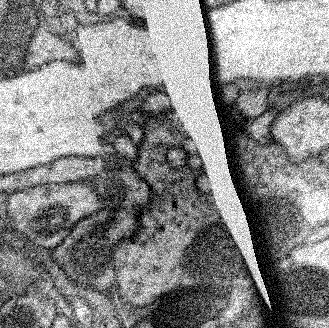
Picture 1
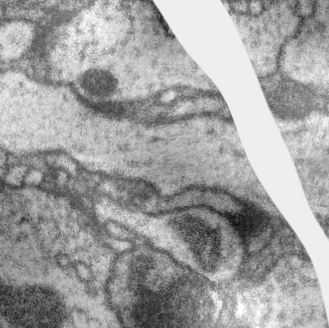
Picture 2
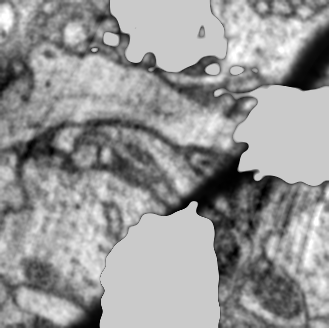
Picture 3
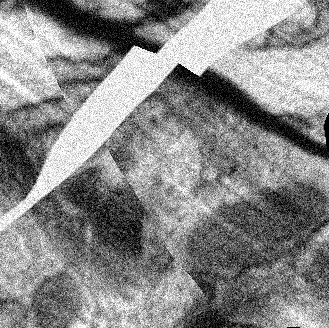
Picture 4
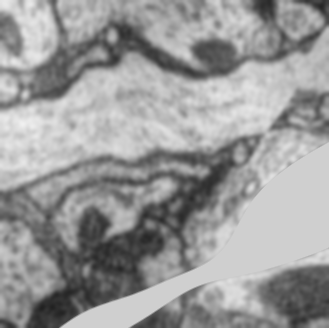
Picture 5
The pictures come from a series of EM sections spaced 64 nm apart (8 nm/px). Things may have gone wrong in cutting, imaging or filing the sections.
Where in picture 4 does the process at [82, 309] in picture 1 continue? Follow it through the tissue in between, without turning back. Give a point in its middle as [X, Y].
[126, 323]

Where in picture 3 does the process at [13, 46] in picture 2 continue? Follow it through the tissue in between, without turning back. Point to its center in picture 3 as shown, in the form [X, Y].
[76, 31]

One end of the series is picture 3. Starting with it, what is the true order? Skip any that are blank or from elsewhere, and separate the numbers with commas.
3, 2, 5, 4, 1

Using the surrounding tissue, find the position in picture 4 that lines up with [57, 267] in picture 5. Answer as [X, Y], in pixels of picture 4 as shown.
[54, 237]

